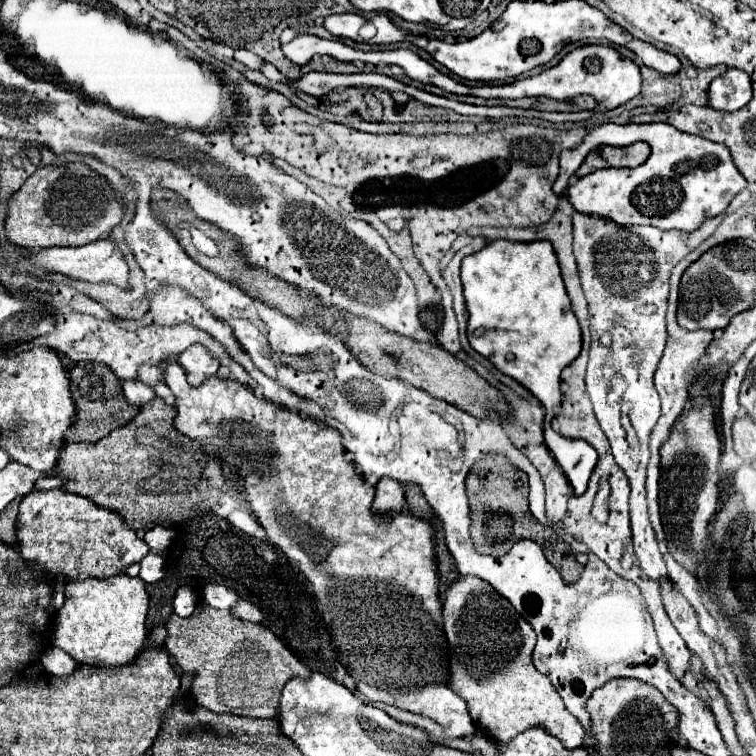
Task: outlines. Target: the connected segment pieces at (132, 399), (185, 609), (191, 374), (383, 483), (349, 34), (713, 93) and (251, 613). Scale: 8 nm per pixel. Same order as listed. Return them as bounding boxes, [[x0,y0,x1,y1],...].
[[122,379,156,405],[174,587,198,617],[178,345,220,385],[374,477,404,513],[324,13,364,41],[708,69,752,111],[232,601,266,623]]

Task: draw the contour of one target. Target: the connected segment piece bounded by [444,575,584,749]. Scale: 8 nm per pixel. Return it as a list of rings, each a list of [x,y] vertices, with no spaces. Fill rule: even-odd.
[[[468,575],[456,579],[446,589],[444,631],[452,647],[450,687],[468,703],[480,731],[486,731],[494,741],[508,743],[528,727],[546,727],[566,749],[582,745],[584,727],[564,707],[550,679],[532,665],[534,629],[490,583]]]

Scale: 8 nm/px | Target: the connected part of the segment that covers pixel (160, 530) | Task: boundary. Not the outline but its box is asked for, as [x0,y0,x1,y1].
[144,527,174,553]

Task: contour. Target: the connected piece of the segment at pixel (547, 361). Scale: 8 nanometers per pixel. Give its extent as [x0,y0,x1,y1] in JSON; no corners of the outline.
[462,241,598,495]

